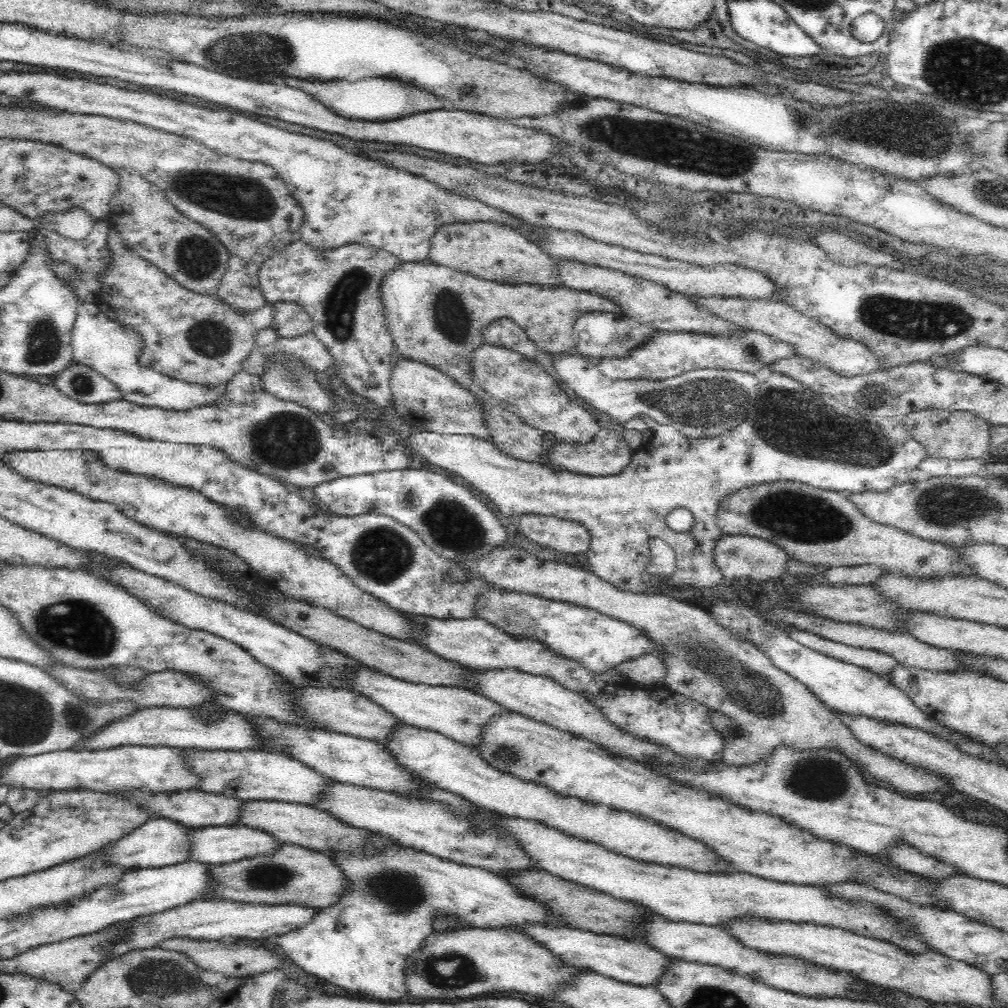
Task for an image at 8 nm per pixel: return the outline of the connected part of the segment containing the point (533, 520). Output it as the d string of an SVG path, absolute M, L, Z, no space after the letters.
M522 514L519 527L522 534L533 544L549 547L564 554L580 554L587 552L592 544L591 532L579 520L560 520L555 516L542 516L541 514Z

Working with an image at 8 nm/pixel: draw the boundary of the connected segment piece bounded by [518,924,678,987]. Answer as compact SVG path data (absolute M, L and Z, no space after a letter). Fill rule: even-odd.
M534 924L528 930L518 932L530 935L534 941L546 947L567 965L586 968L601 976L619 981L623 984L642 985L643 987L656 986L668 974L674 962L678 959L644 943L640 939L623 939L612 936L598 936L592 932L584 932L569 927L545 928L541 924Z

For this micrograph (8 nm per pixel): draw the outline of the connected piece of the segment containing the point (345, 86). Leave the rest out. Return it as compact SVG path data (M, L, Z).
M286 78L284 80L288 86L298 88L320 100L325 108L330 112L352 118L352 120L363 121L391 121L403 119L404 116L412 114L431 112L443 109L441 99L431 92L399 80L388 80L388 78L374 78L374 80L356 80L354 84L348 84L346 80L334 80L334 82L306 82L306 80L296 80L296 78Z

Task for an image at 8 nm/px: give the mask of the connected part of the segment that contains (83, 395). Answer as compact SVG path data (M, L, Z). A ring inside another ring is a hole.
M72 362L53 376L52 384L68 398L84 404L121 399L120 389L111 380L84 364Z

